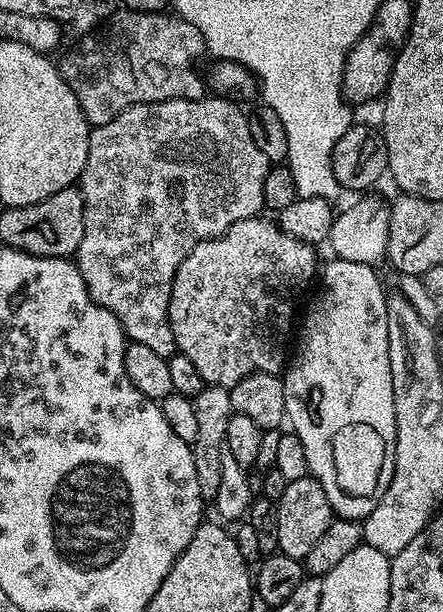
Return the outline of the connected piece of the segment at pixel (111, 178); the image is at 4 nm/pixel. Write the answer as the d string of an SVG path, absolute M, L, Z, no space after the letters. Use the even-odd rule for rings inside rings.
M205 96L198 100L171 98L165 102L143 102L134 104L118 116L114 116L114 120L110 120L110 124L91 127L88 136L86 168L80 173L78 183L84 201L84 227L82 228L82 244L78 244L74 261L80 269L88 295L119 320L125 335L131 341L146 344L146 348L158 352L158 356L163 358L169 359L177 353L174 332L170 328L168 319L168 309L170 308L170 292L174 284L174 276L178 272L182 260L186 260L186 256L199 242L206 238L217 238L219 234L225 234L230 227L238 224L238 220L257 217L264 210L262 183L266 180L266 172L270 168L270 163L266 156L262 156L258 144L254 144L254 136L250 136L248 114L240 111L236 106L239 105L235 101L223 96Z

